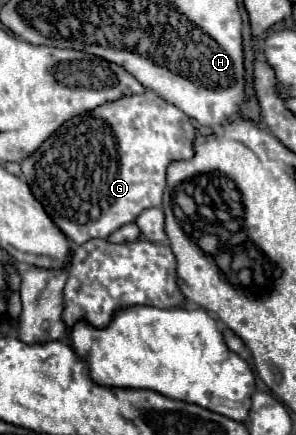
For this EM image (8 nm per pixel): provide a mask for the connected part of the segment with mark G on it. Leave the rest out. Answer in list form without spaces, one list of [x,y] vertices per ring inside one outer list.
[[[145,90],[143,94],[123,96],[73,116],[53,132],[35,154],[21,162],[21,170],[33,196],[43,204],[63,234],[75,244],[83,244],[91,238],[107,238],[123,224],[133,222],[145,208],[161,206],[165,170],[173,160],[193,156],[193,140],[195,128],[189,122],[189,116],[175,104],[159,98],[155,92]]]

